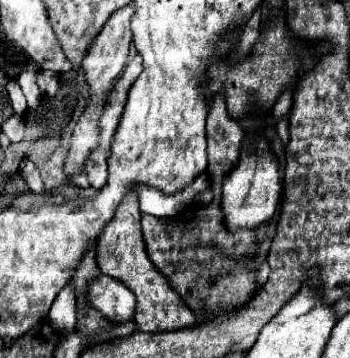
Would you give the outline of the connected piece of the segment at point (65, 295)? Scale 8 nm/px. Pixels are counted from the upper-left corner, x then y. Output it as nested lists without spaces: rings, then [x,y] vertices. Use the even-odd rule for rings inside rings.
[[[69,280],[63,290],[57,294],[51,310],[49,320],[55,330],[59,330],[63,336],[75,332],[77,324],[77,300],[75,300],[75,282]]]

